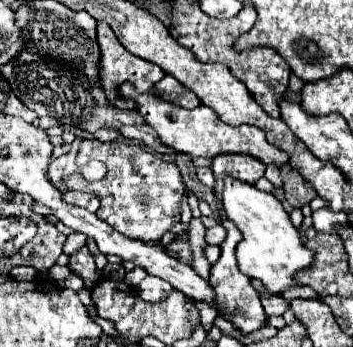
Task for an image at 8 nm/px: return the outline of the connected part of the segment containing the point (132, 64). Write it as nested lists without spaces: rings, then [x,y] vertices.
[[[99,26],[99,28],[97,28],[97,42],[99,42],[99,46],[101,46],[101,66],[99,66],[101,76],[99,76],[99,82],[101,82],[101,86],[105,88],[107,100],[109,100],[113,106],[121,108],[121,110],[135,110],[133,100],[123,100],[121,96],[117,96],[119,86],[121,86],[123,82],[129,82],[129,84],[133,84],[139,92],[151,92],[151,90],[155,88],[155,82],[159,82],[159,80],[165,76],[165,72],[163,72],[157,64],[147,62],[147,60],[137,58],[137,56],[133,56],[131,52],[127,52],[127,50],[119,44],[119,40],[115,38],[115,34],[113,34],[113,30],[111,30],[109,26]]]

